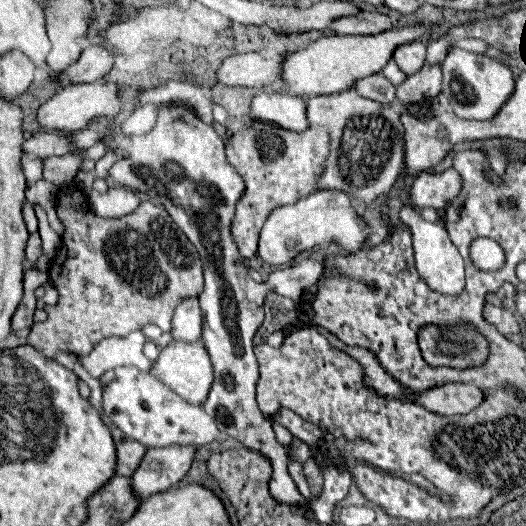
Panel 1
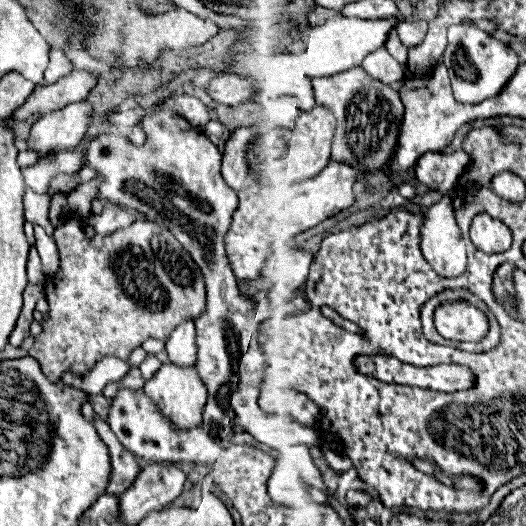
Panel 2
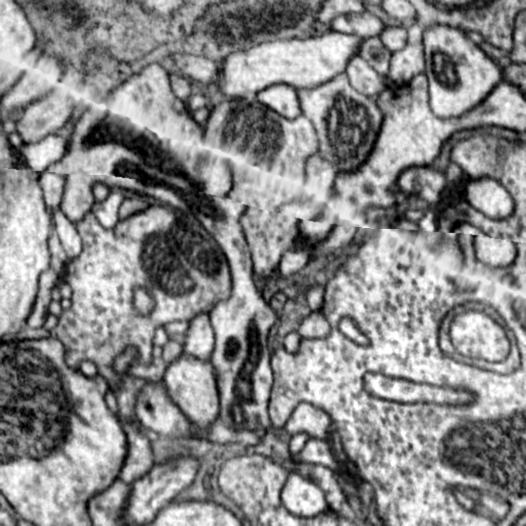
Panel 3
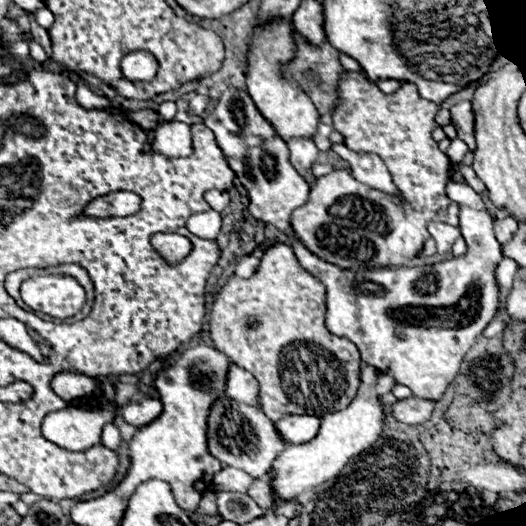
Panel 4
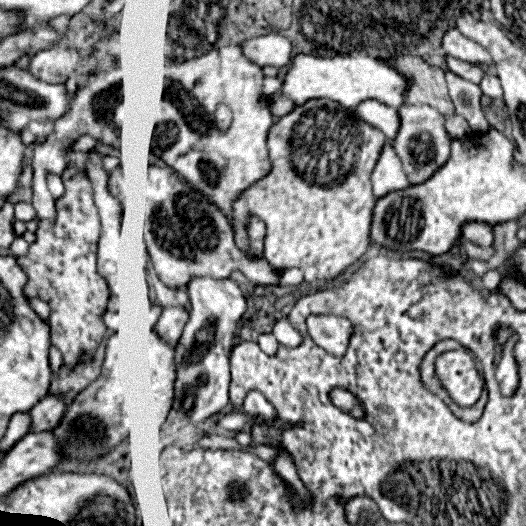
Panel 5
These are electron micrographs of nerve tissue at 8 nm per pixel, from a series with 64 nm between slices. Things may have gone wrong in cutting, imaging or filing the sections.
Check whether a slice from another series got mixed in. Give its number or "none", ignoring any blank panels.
none

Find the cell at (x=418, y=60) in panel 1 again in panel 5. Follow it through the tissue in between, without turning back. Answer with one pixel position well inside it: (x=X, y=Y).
(x=491, y=86)

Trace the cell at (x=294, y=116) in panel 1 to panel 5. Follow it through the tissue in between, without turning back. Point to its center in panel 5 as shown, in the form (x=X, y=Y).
(x=386, y=119)

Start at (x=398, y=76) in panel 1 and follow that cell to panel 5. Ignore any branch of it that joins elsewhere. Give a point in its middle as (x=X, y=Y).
(x=465, y=96)

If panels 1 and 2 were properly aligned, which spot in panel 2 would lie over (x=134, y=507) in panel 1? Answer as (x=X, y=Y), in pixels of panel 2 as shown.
(x=132, y=525)

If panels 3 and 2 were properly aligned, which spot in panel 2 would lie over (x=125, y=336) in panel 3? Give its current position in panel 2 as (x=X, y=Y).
(x=105, y=350)

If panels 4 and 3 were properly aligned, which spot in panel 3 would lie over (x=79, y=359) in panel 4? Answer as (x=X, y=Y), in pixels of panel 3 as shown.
(x=475, y=260)

